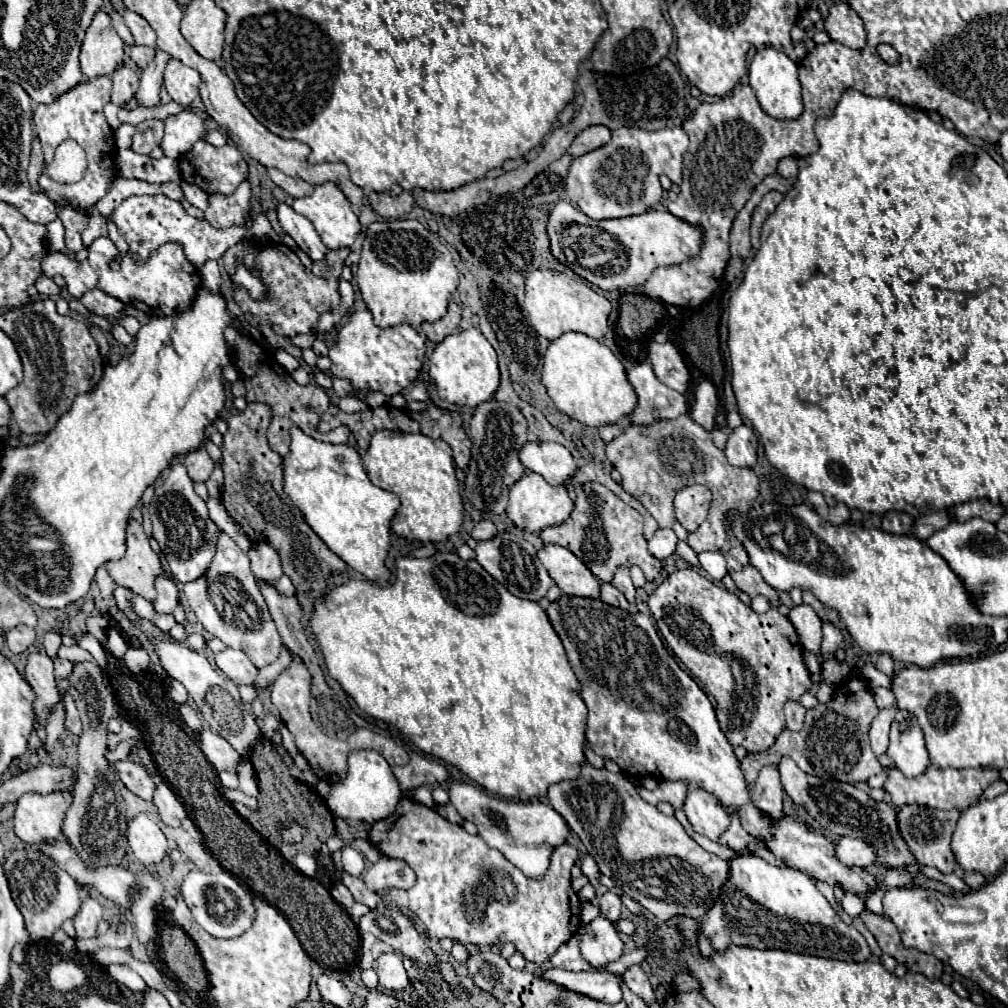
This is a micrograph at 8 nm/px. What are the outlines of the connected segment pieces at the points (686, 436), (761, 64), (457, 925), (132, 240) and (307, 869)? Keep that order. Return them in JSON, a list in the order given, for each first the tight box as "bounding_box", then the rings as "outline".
[{"bounding_box":[608,415,758,553],"outline":[[[688,415],[656,421],[652,425],[630,423],[612,443],[608,443],[608,459],[622,475],[622,489],[636,497],[652,513],[652,517],[658,519],[660,527],[666,527],[664,517],[674,517],[672,499],[682,487],[700,483],[712,491],[714,499],[706,521],[698,527],[698,531],[688,535],[688,545],[696,553],[722,549],[728,529],[726,515],[730,511],[746,515],[758,497],[756,473],[752,469],[728,465],[726,455],[712,443],[712,435]]]},{"bounding_box":[748,47,804,119],"outline":[[[766,47],[760,49],[748,69],[750,75],[750,85],[762,105],[762,109],[776,119],[794,119],[798,117],[804,107],[802,107],[802,87],[800,87],[800,79],[798,79],[798,67],[794,61],[790,61],[782,51],[774,49],[774,47]]]},{"bounding_box":[368,797,580,965],"outline":[[[402,797],[398,811],[392,817],[372,823],[368,839],[384,857],[406,861],[416,873],[416,883],[412,889],[392,889],[390,897],[396,905],[404,905],[406,909],[416,913],[416,917],[426,925],[426,937],[430,941],[450,937],[462,941],[466,947],[516,943],[526,961],[542,965],[580,927],[580,901],[570,883],[570,869],[578,859],[578,851],[566,843],[552,851],[550,867],[544,877],[530,879],[520,869],[516,869],[498,849],[486,845],[480,835],[466,833],[462,825],[450,823],[448,819],[438,815],[436,809],[416,803],[410,797]]]},{"bounding_box":[112,195,244,269],"outline":[[[132,195],[124,199],[114,211],[112,221],[118,227],[118,233],[130,245],[130,251],[136,257],[136,263],[146,263],[150,255],[156,253],[164,243],[178,243],[184,249],[186,259],[200,269],[206,261],[218,261],[230,247],[234,247],[244,237],[244,227],[226,227],[216,229],[206,219],[190,217],[178,201],[172,201],[162,195]]]},{"bounding_box":[294,853,318,877],"outline":[[[298,853],[294,865],[296,865],[296,869],[298,869],[300,873],[304,873],[304,875],[308,875],[308,877],[312,877],[312,875],[316,873],[316,869],[318,869],[318,867],[316,867],[316,859],[310,857],[310,855],[306,855],[306,853]]]}]

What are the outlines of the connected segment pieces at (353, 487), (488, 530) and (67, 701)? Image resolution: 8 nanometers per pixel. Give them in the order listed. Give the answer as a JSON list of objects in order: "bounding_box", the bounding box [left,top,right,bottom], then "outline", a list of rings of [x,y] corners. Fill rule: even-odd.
[{"bounding_box":[284,429,400,585],"outline":[[[292,429],[290,455],[284,457],[284,491],[296,501],[316,535],[354,571],[366,579],[388,585],[392,573],[386,567],[390,553],[390,521],[400,509],[396,493],[370,483],[360,455],[348,445],[330,445]]]},{"bounding_box":[470,519,496,541],"outline":[[[482,519],[482,521],[478,521],[478,523],[474,525],[474,529],[472,529],[470,535],[472,535],[476,541],[486,541],[486,539],[492,539],[492,537],[496,535],[496,527],[494,527],[492,521]]]},{"bounding_box":[62,691,82,735],"outline":[[[64,691],[64,695],[62,695],[62,701],[64,701],[64,707],[66,707],[66,717],[64,717],[66,729],[68,729],[72,735],[80,735],[80,731],[82,731],[82,725],[80,725],[78,709],[76,709],[76,705],[74,705],[74,699],[70,697],[70,693],[68,693],[68,691]]]}]

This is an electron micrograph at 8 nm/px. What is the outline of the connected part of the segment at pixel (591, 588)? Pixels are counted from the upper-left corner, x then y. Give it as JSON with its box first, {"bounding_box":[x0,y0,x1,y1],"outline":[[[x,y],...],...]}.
{"bounding_box":[538,545,602,599],"outline":[[[544,545],[538,551],[538,559],[562,593],[590,599],[600,597],[602,581],[572,551],[560,545]]]}

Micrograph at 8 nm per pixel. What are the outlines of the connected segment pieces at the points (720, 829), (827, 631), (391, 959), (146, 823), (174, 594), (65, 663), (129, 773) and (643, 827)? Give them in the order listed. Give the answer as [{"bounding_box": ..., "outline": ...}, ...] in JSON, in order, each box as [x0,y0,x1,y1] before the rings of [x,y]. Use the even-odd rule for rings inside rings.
[{"bounding_box":[684,785,730,839],"outline":[[[692,785],[684,799],[684,813],[692,829],[708,839],[718,839],[730,825],[730,815],[704,789]]]},{"bounding_box":[822,621,842,655],"outline":[[[824,621],[824,639],[822,639],[822,653],[832,655],[842,645],[842,631],[830,621]]]},{"bounding_box":[376,953,408,991],"outline":[[[382,953],[376,959],[376,973],[380,979],[380,987],[390,991],[402,991],[408,985],[406,969],[402,967],[402,959],[398,953]]]},{"bounding_box":[128,815,166,865],"outline":[[[136,815],[128,823],[128,845],[144,865],[156,865],[166,857],[166,837],[148,815]]]},{"bounding_box":[154,577,180,613],"outline":[[[158,577],[156,579],[156,591],[158,591],[158,599],[154,601],[156,611],[174,613],[176,605],[180,603],[180,589],[178,589],[176,581],[168,579],[168,577]]]},{"bounding_box":[54,657,74,681],"outline":[[[54,657],[54,677],[60,679],[60,681],[66,681],[74,669],[74,665],[68,661],[68,659],[60,659],[60,657]]]},{"bounding_box":[114,761,156,801],"outline":[[[118,761],[118,763],[114,763],[114,767],[116,767],[116,773],[122,779],[122,783],[132,793],[136,793],[138,797],[142,797],[146,801],[152,801],[152,793],[156,789],[154,775],[150,775],[142,765],[132,763],[132,761]]]},{"bounding_box":[548,765,728,921],"outline":[[[582,765],[580,779],[560,781],[548,789],[548,803],[556,809],[568,827],[582,839],[588,853],[598,863],[602,875],[610,877],[614,887],[624,895],[640,903],[652,915],[662,921],[674,917],[692,917],[700,921],[720,895],[720,887],[728,879],[728,861],[704,851],[678,823],[676,817],[666,817],[654,805],[646,803],[636,787],[626,779],[624,773],[610,773],[606,769],[596,769],[592,765]]]}]

